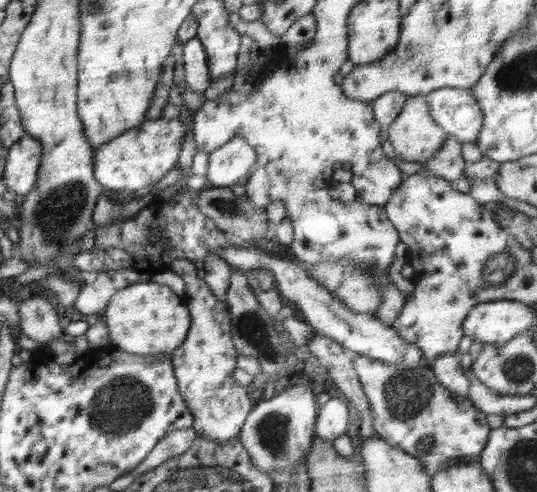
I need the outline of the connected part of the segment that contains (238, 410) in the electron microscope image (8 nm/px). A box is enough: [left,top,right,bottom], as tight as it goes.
[169,259,253,444]

